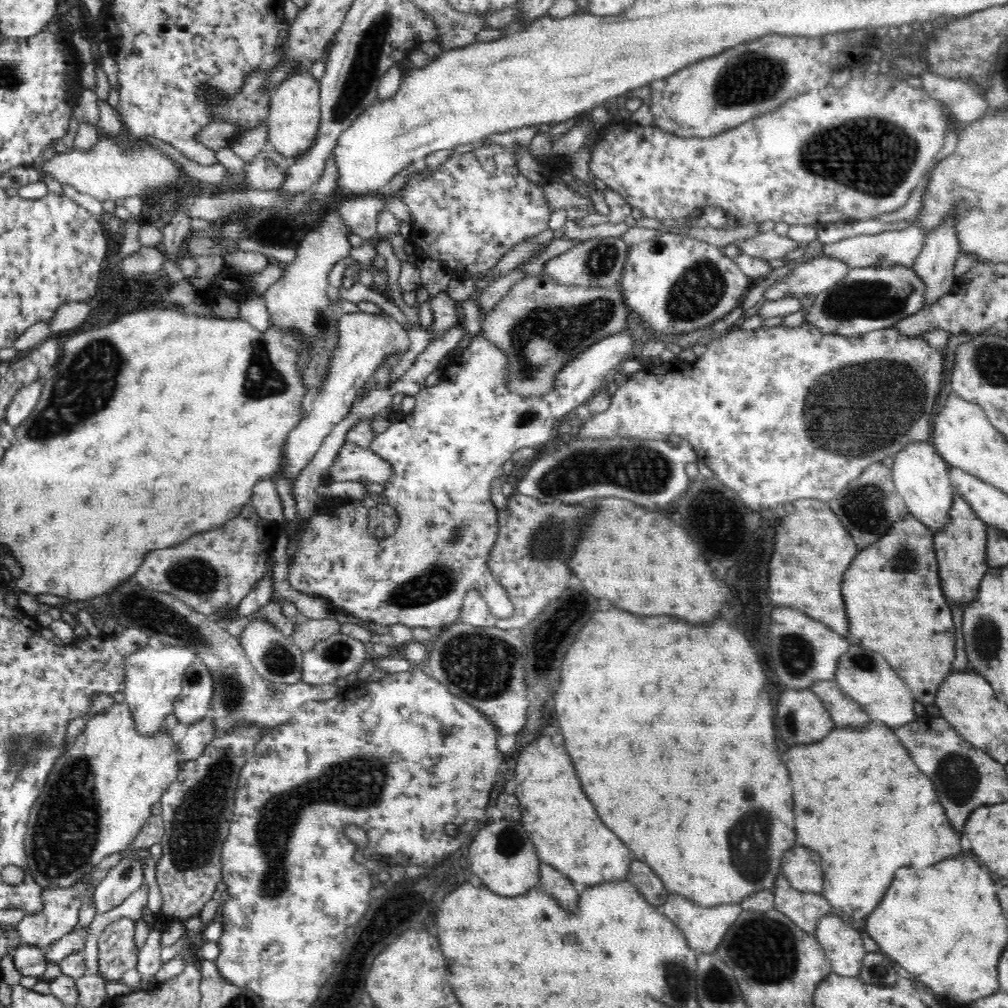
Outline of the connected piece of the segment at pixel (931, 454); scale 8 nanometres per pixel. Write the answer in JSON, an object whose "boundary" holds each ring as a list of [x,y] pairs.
{"boundary":[[[924,440],[909,441],[893,457],[892,478],[897,494],[905,502],[907,511],[926,524],[933,533],[948,524],[948,510],[952,508],[954,488],[949,467],[946,460],[936,451],[936,447]]]}

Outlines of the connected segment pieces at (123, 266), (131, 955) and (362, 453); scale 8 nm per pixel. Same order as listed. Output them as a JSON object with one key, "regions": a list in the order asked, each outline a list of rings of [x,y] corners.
{"regions":[[[[142,247],[138,252],[128,255],[118,262],[120,274],[130,281],[142,274],[158,272],[163,268],[163,263],[164,257],[155,247]]],[[[122,917],[108,925],[98,939],[99,973],[108,982],[120,981],[126,970],[137,968],[138,949],[134,943],[136,921]]],[[[344,442],[334,464],[324,475],[328,480],[344,482],[381,482],[388,480],[392,467],[384,462],[372,449]]]]}

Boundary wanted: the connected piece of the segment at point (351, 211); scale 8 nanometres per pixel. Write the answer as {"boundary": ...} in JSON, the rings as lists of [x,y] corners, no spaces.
{"boundary":[[[360,195],[340,205],[343,223],[360,238],[373,240],[377,235],[378,215],[384,210],[384,200],[372,195]]]}

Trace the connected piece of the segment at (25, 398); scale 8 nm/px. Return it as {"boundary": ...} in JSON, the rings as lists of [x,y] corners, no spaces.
{"boundary":[[[33,381],[25,388],[18,389],[12,396],[8,408],[4,410],[4,421],[12,426],[22,424],[30,416],[30,412],[36,408],[42,388],[42,381]]]}

